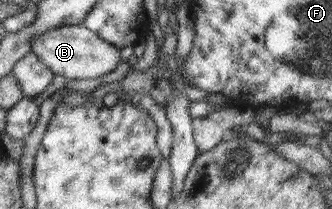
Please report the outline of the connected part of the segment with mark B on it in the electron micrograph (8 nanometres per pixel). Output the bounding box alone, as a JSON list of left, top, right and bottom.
[30,24,121,80]

